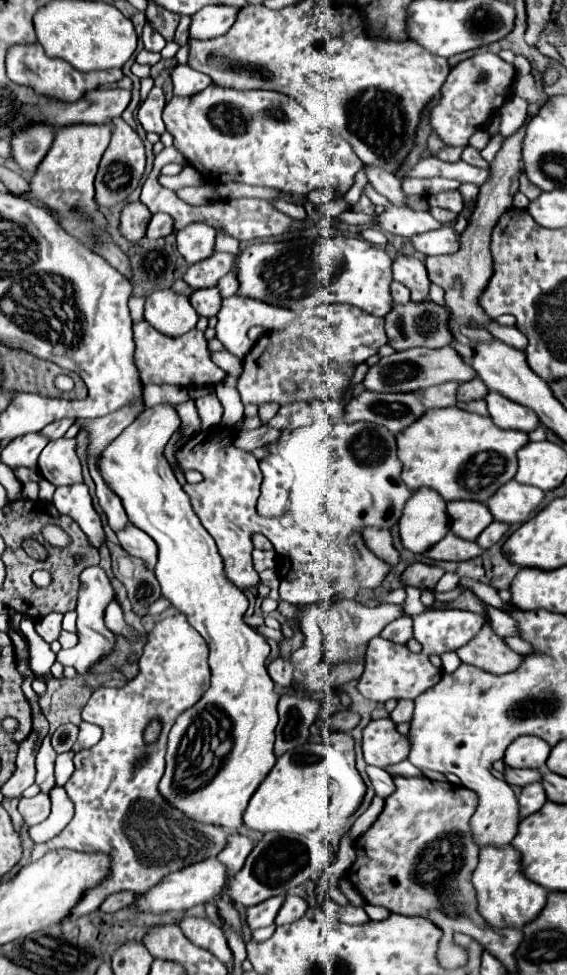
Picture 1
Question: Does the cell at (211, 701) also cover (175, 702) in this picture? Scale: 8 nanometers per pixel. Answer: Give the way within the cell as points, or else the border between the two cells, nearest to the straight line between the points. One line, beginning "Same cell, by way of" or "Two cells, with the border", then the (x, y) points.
Two cells, with the border (211, 682), (208, 691), (202, 696), (202, 699), (197, 701), (193, 708), (188, 708), (188, 710), (182, 712), (182, 715), (178, 716), (175, 722)

